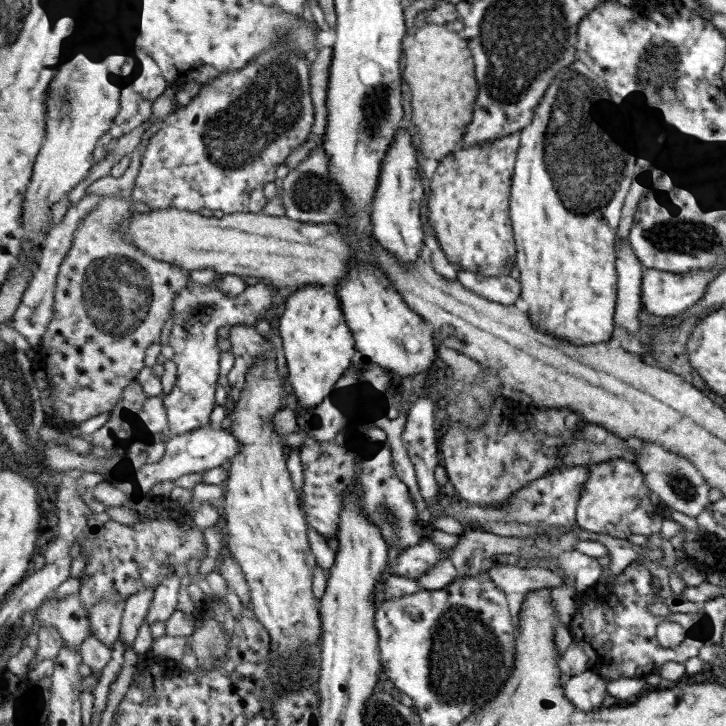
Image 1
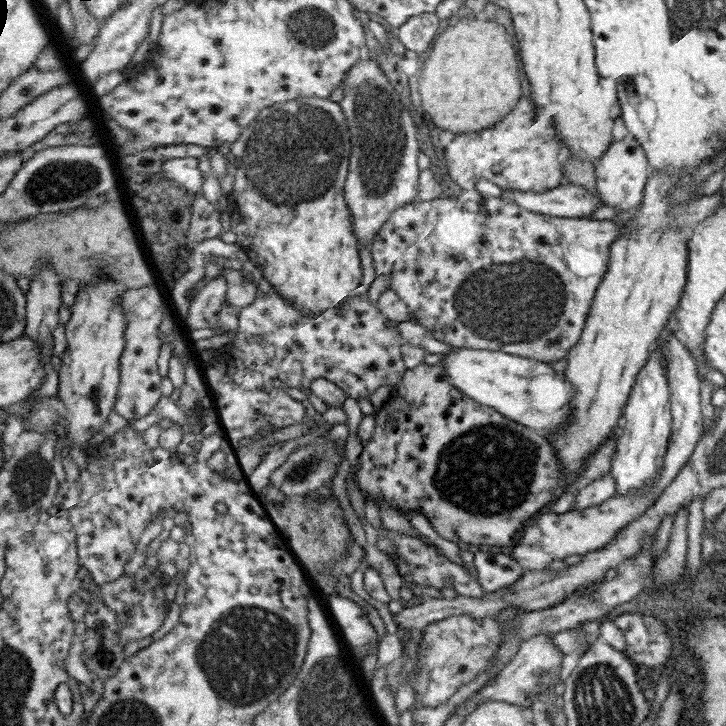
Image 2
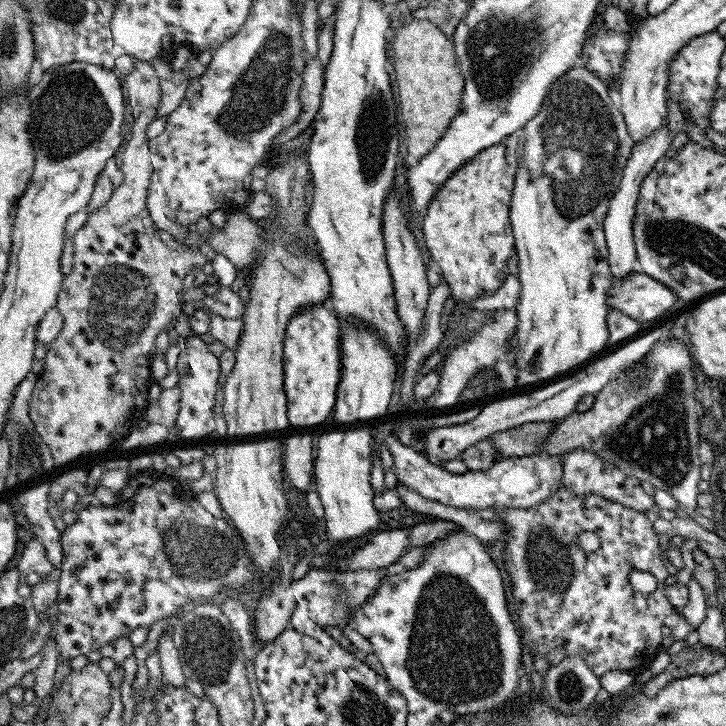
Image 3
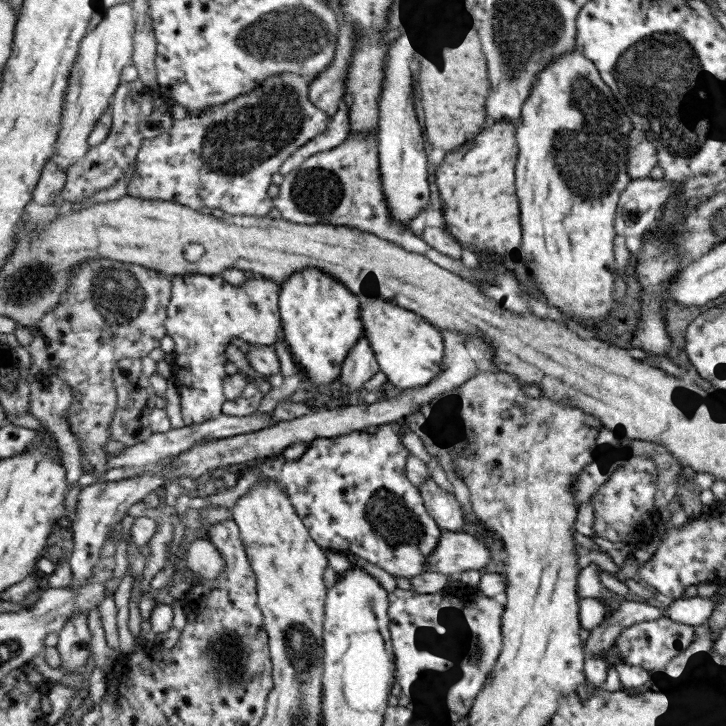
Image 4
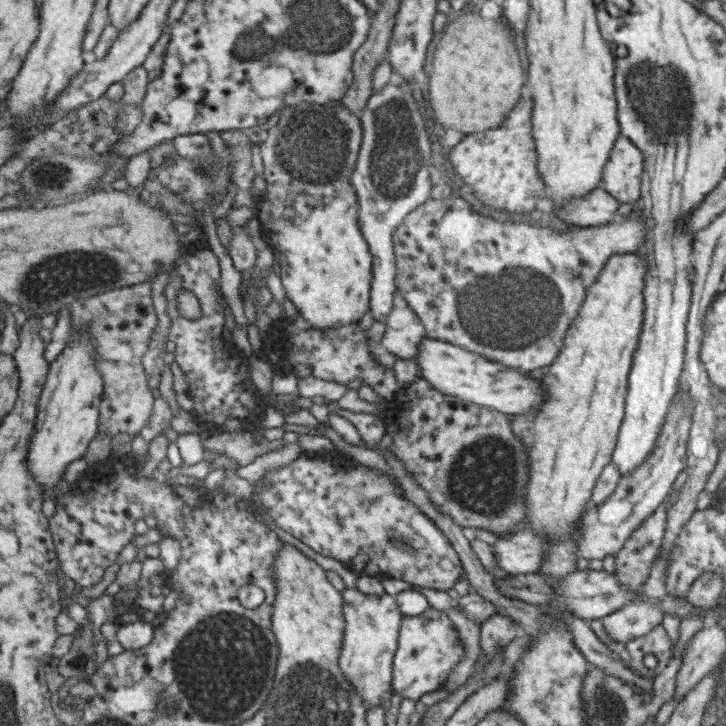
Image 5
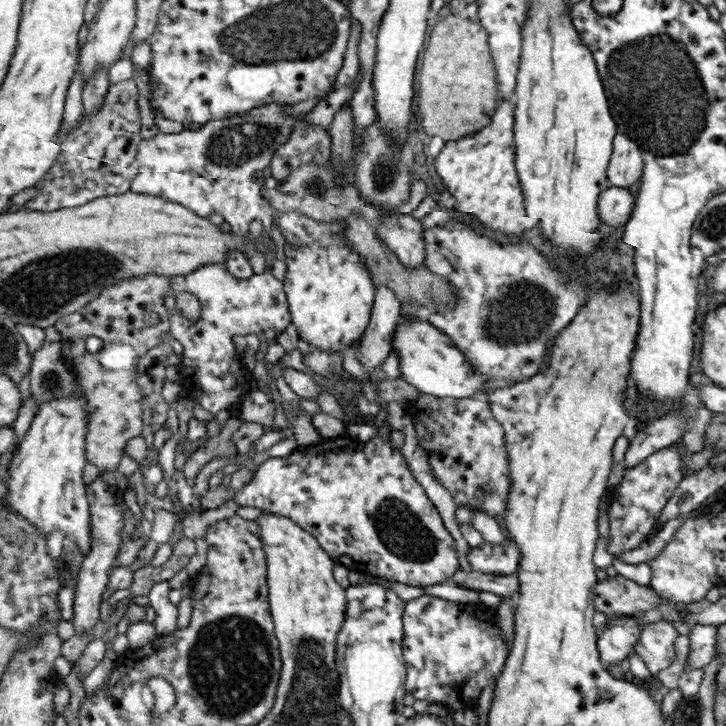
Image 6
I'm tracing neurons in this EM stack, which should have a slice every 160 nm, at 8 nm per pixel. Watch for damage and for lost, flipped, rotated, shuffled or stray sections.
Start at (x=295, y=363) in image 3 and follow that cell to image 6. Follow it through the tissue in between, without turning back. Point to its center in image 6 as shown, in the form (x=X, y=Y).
(x=332, y=295)

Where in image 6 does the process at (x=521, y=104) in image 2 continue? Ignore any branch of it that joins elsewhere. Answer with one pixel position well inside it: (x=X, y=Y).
(x=478, y=170)

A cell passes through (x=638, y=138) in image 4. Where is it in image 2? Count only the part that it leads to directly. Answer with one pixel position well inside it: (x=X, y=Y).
(x=620, y=177)

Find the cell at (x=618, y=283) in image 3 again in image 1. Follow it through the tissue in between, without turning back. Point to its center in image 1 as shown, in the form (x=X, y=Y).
(x=662, y=294)

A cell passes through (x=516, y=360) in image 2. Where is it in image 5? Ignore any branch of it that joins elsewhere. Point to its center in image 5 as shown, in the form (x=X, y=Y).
(x=450, y=370)

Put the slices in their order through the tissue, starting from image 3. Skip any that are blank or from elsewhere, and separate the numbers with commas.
3, 1, 4, 6, 5, 2

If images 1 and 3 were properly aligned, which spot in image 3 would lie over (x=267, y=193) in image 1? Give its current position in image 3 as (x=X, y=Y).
(x=265, y=190)

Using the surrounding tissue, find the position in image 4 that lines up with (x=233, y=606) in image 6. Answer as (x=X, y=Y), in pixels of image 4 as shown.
(x=226, y=605)

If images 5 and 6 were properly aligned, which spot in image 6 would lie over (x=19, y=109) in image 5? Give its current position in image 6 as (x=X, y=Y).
(x=12, y=108)

